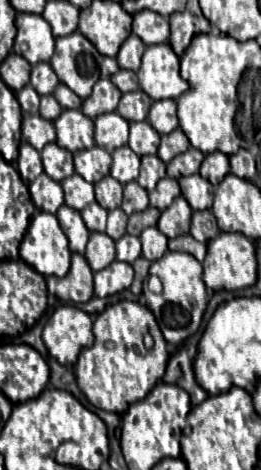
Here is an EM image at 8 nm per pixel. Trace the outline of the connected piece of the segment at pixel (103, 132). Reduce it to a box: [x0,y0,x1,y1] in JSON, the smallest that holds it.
[95,112,129,152]

